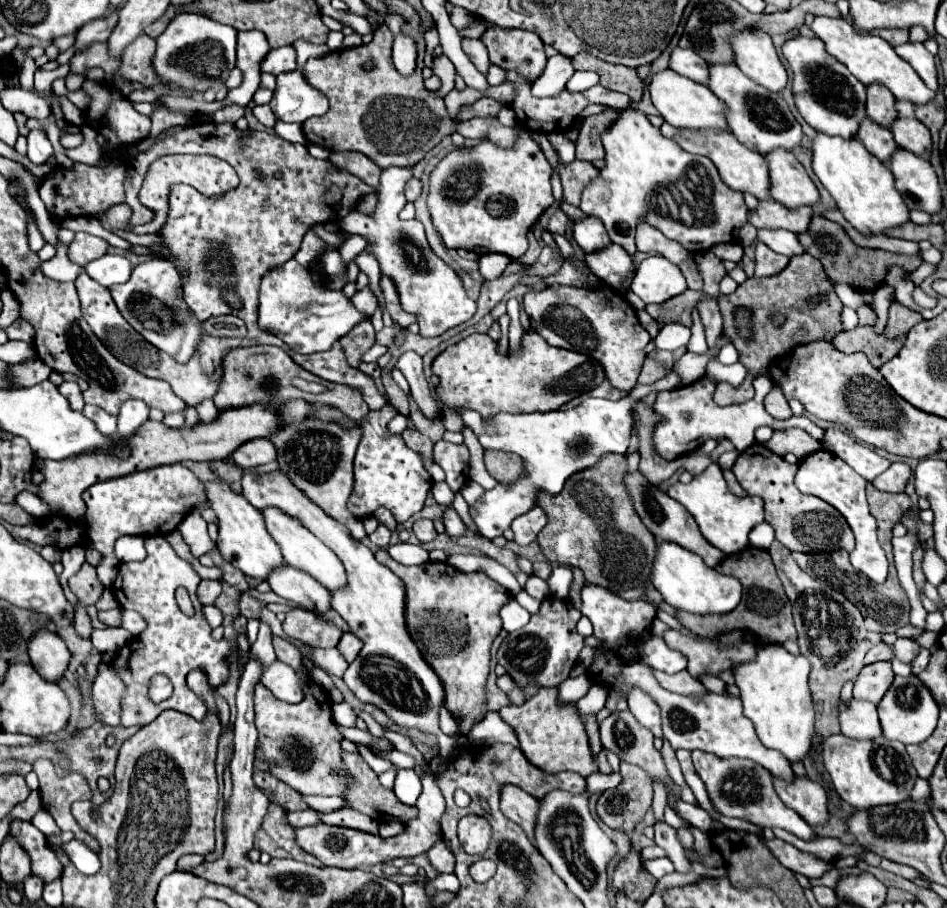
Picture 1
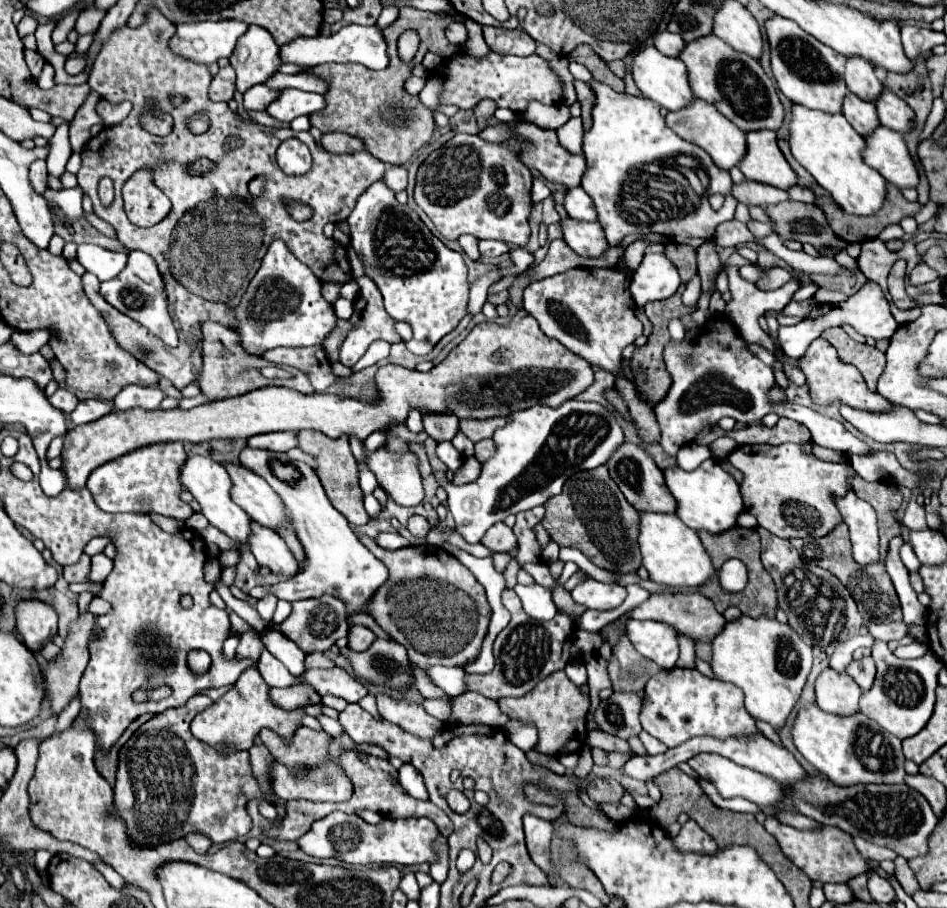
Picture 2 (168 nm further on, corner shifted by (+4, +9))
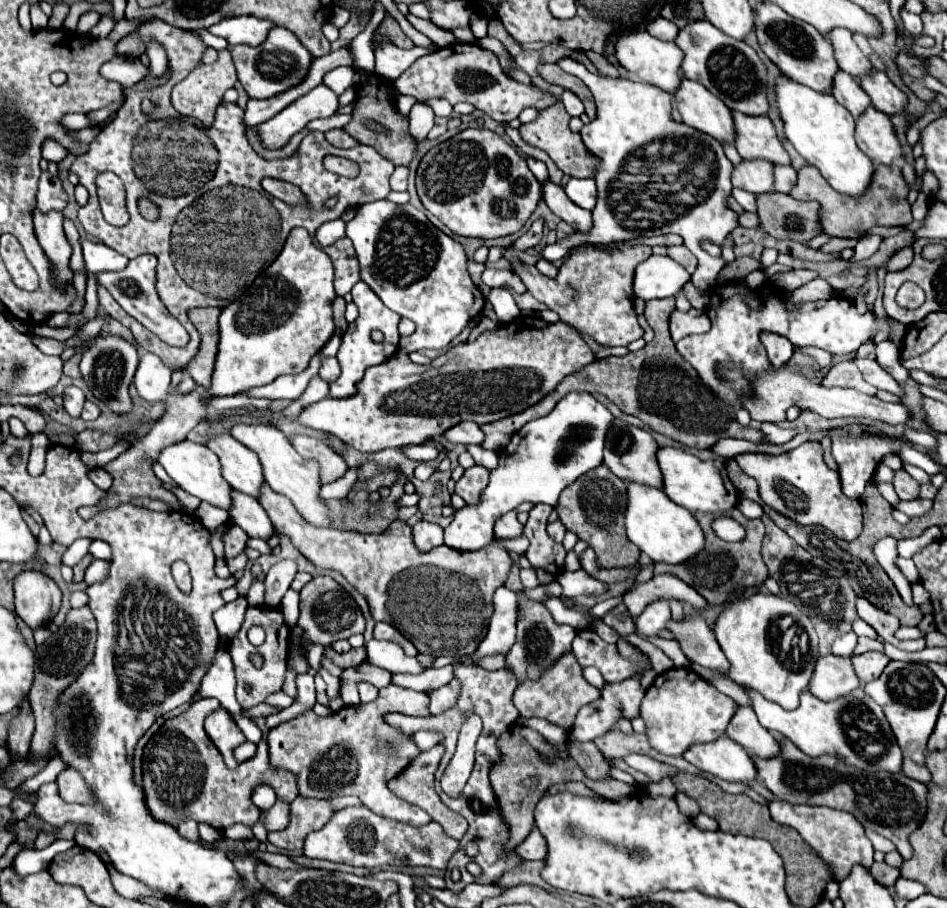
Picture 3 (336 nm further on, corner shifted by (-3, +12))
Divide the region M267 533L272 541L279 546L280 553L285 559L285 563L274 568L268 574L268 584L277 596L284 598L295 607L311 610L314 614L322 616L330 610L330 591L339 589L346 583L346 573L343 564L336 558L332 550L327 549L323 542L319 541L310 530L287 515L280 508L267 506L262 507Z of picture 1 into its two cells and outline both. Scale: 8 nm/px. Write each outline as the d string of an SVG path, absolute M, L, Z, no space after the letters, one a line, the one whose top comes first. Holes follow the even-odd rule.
M273 506L262 507L260 511L267 533L271 536L272 541L276 542L276 546L279 546L285 563L313 576L317 582L320 582L320 585L329 591L339 589L346 583L346 573L339 558L336 558L333 551L327 549L327 546L319 541L319 538L316 538L310 530L307 530L298 519L294 519L280 508Z
M283 563L268 574L268 584L277 596L295 607L322 616L330 610L331 594L313 576Z

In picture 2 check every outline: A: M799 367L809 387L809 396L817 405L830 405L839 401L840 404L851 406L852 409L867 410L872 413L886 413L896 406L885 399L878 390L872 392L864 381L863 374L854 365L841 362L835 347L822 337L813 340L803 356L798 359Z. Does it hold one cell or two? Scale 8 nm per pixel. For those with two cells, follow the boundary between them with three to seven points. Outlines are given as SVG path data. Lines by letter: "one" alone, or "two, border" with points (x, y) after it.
A: one

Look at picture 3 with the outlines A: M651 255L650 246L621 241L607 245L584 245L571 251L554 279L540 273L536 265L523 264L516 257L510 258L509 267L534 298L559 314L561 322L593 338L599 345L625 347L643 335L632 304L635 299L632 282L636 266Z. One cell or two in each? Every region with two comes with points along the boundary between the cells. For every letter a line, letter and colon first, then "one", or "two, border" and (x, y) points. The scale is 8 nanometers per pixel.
A: one

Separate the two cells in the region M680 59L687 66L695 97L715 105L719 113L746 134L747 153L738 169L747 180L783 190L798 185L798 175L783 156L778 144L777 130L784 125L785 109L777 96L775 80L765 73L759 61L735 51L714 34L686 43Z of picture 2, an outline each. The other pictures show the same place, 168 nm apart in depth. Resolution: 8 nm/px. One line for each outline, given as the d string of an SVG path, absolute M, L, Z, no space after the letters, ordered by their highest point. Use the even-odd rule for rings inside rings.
M707 35L686 43L680 59L687 66L692 92L695 97L715 105L717 111L737 125L743 133L776 131L784 125L785 109L777 96L775 80L771 79L759 61L739 53L716 35Z
M762 130L752 131L746 134L747 153L740 161L738 169L747 180L758 181L758 183L771 185L776 189L789 190L790 186L798 185L798 175L783 156L782 148L778 144L776 131Z

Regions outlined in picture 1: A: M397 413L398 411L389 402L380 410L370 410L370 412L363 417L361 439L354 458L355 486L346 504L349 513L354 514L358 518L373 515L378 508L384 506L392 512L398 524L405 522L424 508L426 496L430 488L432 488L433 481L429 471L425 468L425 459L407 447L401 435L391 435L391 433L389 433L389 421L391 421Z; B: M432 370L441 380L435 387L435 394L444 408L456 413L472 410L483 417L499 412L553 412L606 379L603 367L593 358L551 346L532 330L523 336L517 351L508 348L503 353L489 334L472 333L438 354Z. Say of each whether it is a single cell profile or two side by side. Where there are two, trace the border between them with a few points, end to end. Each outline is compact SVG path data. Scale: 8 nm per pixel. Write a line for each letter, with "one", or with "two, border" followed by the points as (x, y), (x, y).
A: one
B: one

